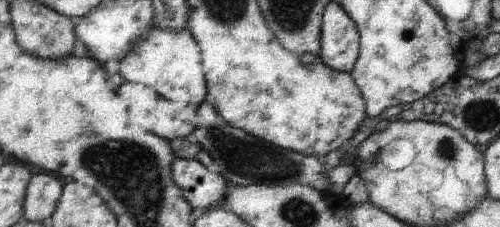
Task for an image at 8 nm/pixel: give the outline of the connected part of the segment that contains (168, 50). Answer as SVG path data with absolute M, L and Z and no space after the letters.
M153 26L149 32L145 32L145 36L133 42L133 48L125 52L119 63L117 74L125 78L126 82L153 88L167 100L199 106L207 99L202 54L189 29L169 30Z

